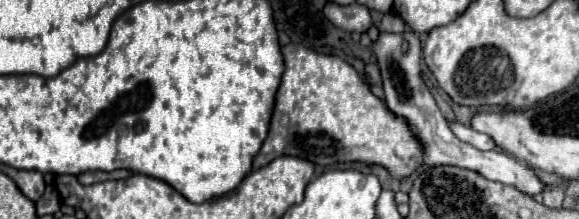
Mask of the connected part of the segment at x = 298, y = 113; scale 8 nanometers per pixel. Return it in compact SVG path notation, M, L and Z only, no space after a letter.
M302 44L282 48L286 70L276 94L276 108L268 138L254 160L254 168L286 154L310 160L318 166L338 162L362 162L384 166L396 180L404 180L424 166L424 144L414 136L410 124L394 116L384 100L374 96L360 74L340 56L318 54Z

